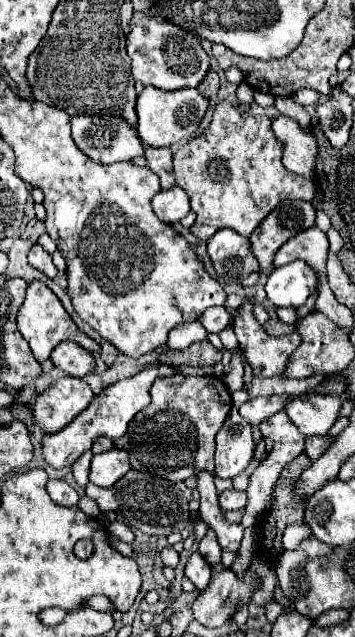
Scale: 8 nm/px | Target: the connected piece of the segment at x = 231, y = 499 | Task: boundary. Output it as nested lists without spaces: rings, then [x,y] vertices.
[[[226,490],[220,496],[220,506],[222,510],[242,510],[248,504],[248,494],[246,492],[238,492],[238,490]]]

